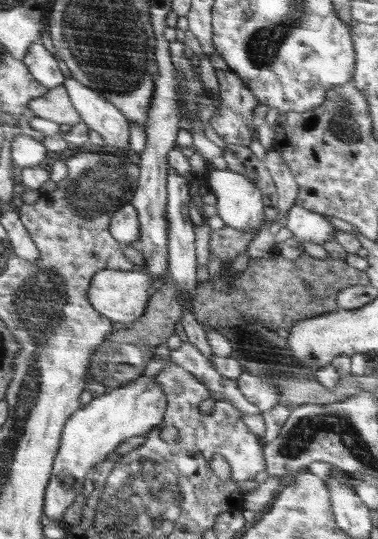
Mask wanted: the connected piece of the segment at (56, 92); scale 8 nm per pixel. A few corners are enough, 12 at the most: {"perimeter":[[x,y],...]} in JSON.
{"perimeter":[[65,86],[49,89],[29,108],[61,125],[82,121]]}

